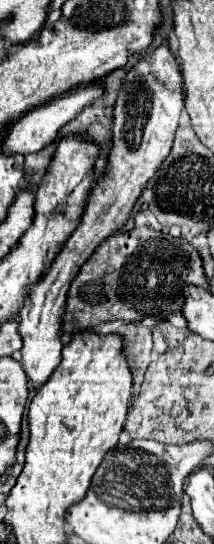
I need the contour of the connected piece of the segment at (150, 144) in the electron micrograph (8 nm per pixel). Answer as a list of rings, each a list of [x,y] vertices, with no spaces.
[[[163,42],[159,48],[145,54],[137,64],[127,70],[121,82],[119,96],[115,100],[113,148],[109,152],[109,166],[103,178],[89,194],[81,224],[67,238],[67,242],[51,262],[47,274],[43,274],[43,278],[35,286],[31,286],[29,300],[25,300],[25,306],[19,312],[19,332],[23,338],[21,366],[31,388],[37,390],[41,384],[45,384],[61,362],[63,344],[59,336],[59,312],[63,312],[63,300],[67,300],[67,288],[71,280],[91,256],[91,252],[111,232],[117,232],[125,226],[135,206],[135,200],[143,194],[147,182],[171,152],[183,106],[185,92],[179,62],[169,50],[169,42]]]

